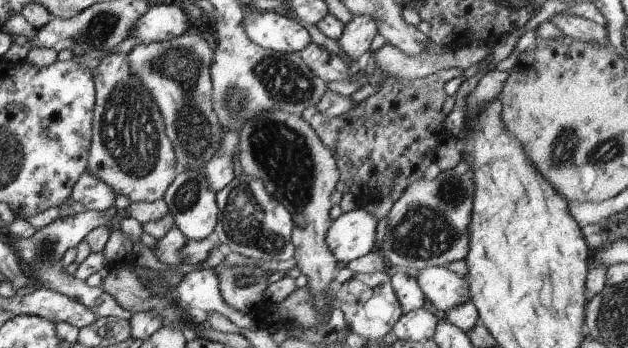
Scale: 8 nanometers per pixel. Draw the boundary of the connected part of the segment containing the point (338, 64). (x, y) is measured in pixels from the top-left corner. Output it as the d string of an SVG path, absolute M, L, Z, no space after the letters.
M313 42L308 43L304 49L299 51L299 55L304 65L312 71L323 82L343 81L345 77L352 75L348 70L348 65L336 55L328 53L326 49Z

